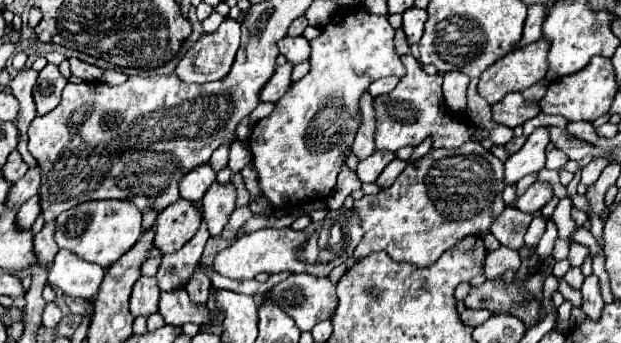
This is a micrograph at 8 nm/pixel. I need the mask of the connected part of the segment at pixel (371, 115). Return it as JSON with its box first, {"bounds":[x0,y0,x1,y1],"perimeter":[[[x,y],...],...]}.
{"bounds":[351,93,375,159],"perimeter":[[[369,93],[361,97],[361,117],[363,121],[361,121],[361,127],[357,131],[351,151],[359,159],[365,159],[375,151],[375,109],[373,109],[373,97]]]}

